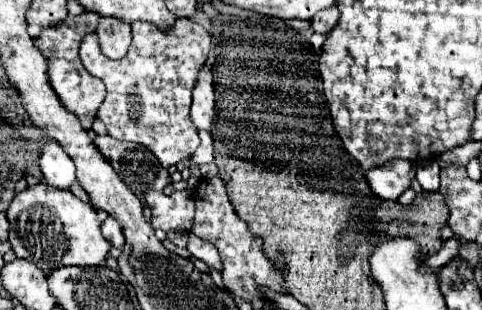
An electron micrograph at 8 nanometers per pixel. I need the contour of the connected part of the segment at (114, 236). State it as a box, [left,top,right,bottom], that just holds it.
[101,218,123,248]

